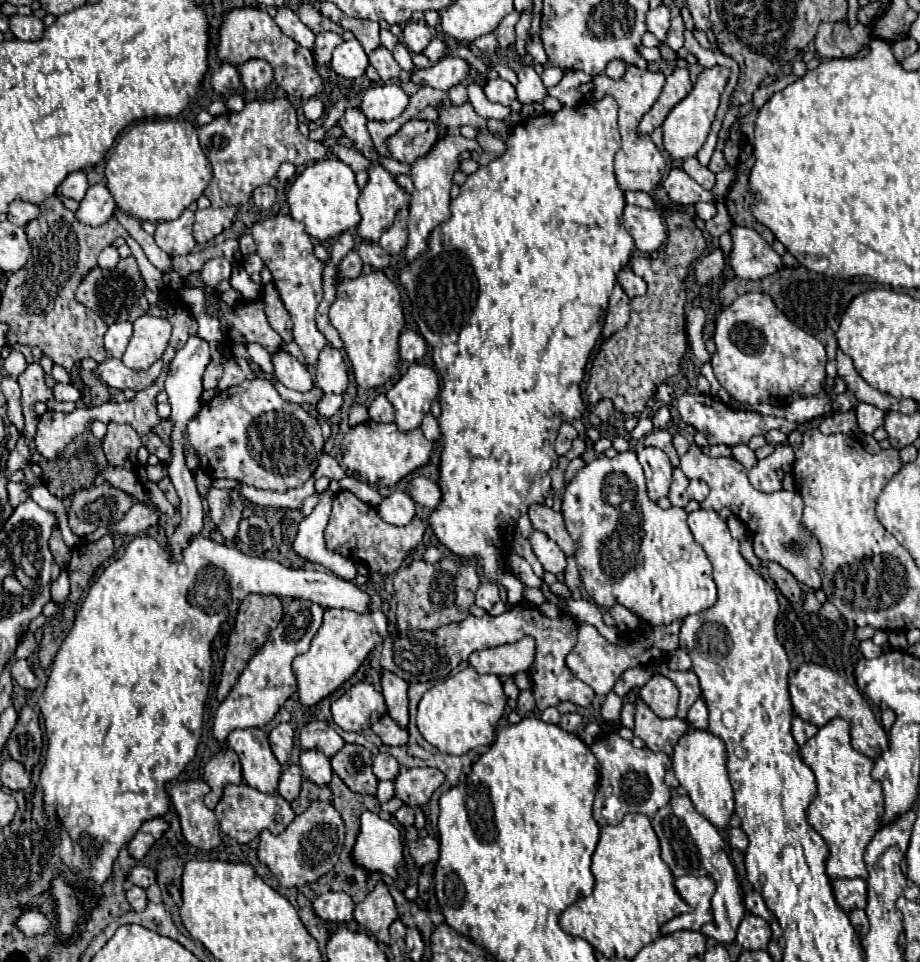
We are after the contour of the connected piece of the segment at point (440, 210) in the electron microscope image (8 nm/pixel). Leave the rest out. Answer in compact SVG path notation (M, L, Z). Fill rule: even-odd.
M447 132L427 156L421 156L413 166L411 166L411 178L415 184L413 190L413 198L411 198L411 206L409 206L409 242L407 242L407 250L405 250L405 258L407 262L413 262L415 258L419 258L425 250L427 250L427 238L431 234L431 230L443 222L449 220L449 190L451 190L451 178L453 172L459 168L459 160L457 156L463 150L473 150L473 142L459 136L459 134L451 134Z

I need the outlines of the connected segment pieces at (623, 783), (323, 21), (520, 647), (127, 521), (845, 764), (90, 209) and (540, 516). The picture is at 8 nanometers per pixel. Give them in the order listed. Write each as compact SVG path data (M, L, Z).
M609 732L601 736L593 746L591 752L599 760L599 788L593 804L593 818L603 826L605 820L601 818L599 810L603 804L603 794L605 790L611 788L611 794L615 794L621 800L621 810L619 816L625 816L627 812L639 812L649 818L655 816L659 808L663 808L669 798L671 790L665 784L665 772L671 768L671 760L665 752L653 752L649 748L635 748L629 740L623 740L617 732Z
M303 3L298 10L298 15L303 15L303 23L307 24L315 34L325 32L325 30L337 32L337 34L343 34L343 32L345 32L343 26L339 26L339 24L331 22L329 18L325 18L325 16L315 8L315 4Z
M525 636L515 644L479 650L469 656L469 664L477 672L495 676L515 676L517 672L529 670L533 660L535 660L535 640L531 636Z
M133 504L133 508L123 516L123 520L119 520L113 526L113 532L121 534L121 536L137 536L141 532L145 532L147 528L157 524L157 510L153 510L147 504Z
M833 718L819 728L819 732L801 746L801 758L817 778L817 796L807 810L807 820L829 846L827 876L867 880L863 854L879 828L885 808L883 788L871 778L873 760L851 748L849 724L841 718Z
M105 184L89 186L85 198L79 202L79 208L75 210L75 216L79 222L87 226L101 226L105 224L115 210L115 200L109 194Z
M533 504L533 508L529 508L529 518L535 528L543 530L549 538L553 538L559 544L559 548L565 552L565 556L575 556L575 542L571 540L569 532L565 530L561 512L555 512L541 504Z

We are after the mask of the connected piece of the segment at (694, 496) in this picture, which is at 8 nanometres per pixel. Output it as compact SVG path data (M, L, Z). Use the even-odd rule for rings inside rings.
M691 480L691 482L689 482L689 486L687 486L687 496L689 496L691 500L703 502L703 500L707 498L707 494L709 494L709 486L707 486L705 482L701 482L701 480Z

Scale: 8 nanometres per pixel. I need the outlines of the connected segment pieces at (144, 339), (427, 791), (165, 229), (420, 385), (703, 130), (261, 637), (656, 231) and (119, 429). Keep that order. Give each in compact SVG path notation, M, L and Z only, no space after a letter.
M139 316L133 322L133 336L123 354L123 364L133 370L147 370L167 348L171 324L157 316Z
M401 768L395 780L395 794L407 806L425 806L443 782L445 774L437 768Z
M185 209L183 214L171 222L159 222L155 232L157 246L169 256L185 256L195 248L193 238L194 212Z
M411 364L407 374L387 392L395 408L395 424L401 432L411 432L421 426L423 416L431 410L431 402L439 394L439 378L433 368Z
M715 66L709 70L703 70L693 84L693 90L669 112L669 116L663 122L663 146L675 160L685 160L695 156L701 146L707 140L707 134L711 130L711 122L715 120L715 112L719 106L719 98L725 90L725 84L729 80L729 68Z
M249 594L243 598L241 608L237 612L237 620L235 620L235 628L229 636L227 642L227 654L225 654L225 662L223 662L223 672L221 672L221 680L217 684L217 700L225 700L225 696L231 692L231 688L235 686L239 674L245 670L247 662L253 658L253 654L267 642L267 636L273 628L277 628L277 624L283 618L283 604L277 596L269 594L269 596L261 596L261 594Z
M625 206L623 226L633 236L637 250L655 252L667 238L665 224L659 210L645 210L639 206Z
M109 424L107 436L103 440L103 452L107 456L109 466L123 466L135 470L137 464L137 450L141 440L129 424Z

